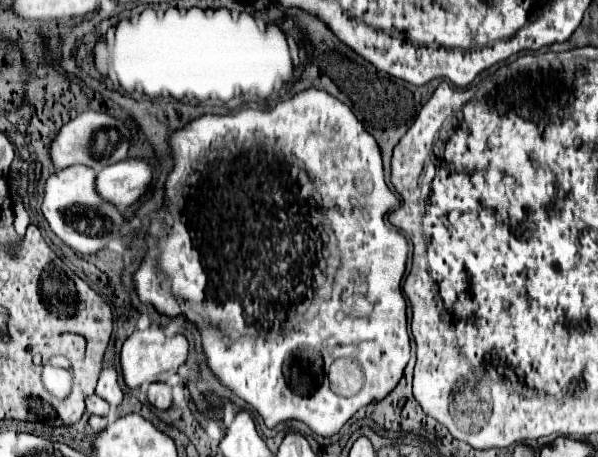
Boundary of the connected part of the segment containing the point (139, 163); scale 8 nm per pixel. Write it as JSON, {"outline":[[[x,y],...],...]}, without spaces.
{"outline":[[[127,158],[97,174],[97,192],[101,192],[105,200],[111,200],[111,204],[127,208],[147,194],[153,182],[153,172],[153,164],[141,158]]]}

